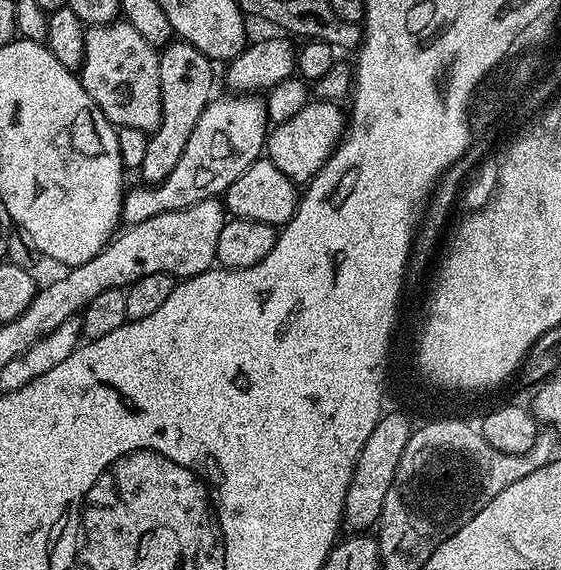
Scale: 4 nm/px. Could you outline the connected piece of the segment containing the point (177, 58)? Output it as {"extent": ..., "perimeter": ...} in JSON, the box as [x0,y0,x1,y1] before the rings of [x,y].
{"extent":[138,41,215,185],"perimeter":[[[172,41],[159,51],[159,76],[161,77],[161,125],[150,132],[145,145],[145,161],[141,161],[138,174],[143,174],[142,182],[154,185],[165,181],[169,173],[181,161],[181,153],[189,142],[189,133],[193,133],[193,125],[197,125],[197,117],[213,98],[211,86],[215,83],[215,75],[211,72],[212,60],[205,57],[193,45],[182,41]]]}

